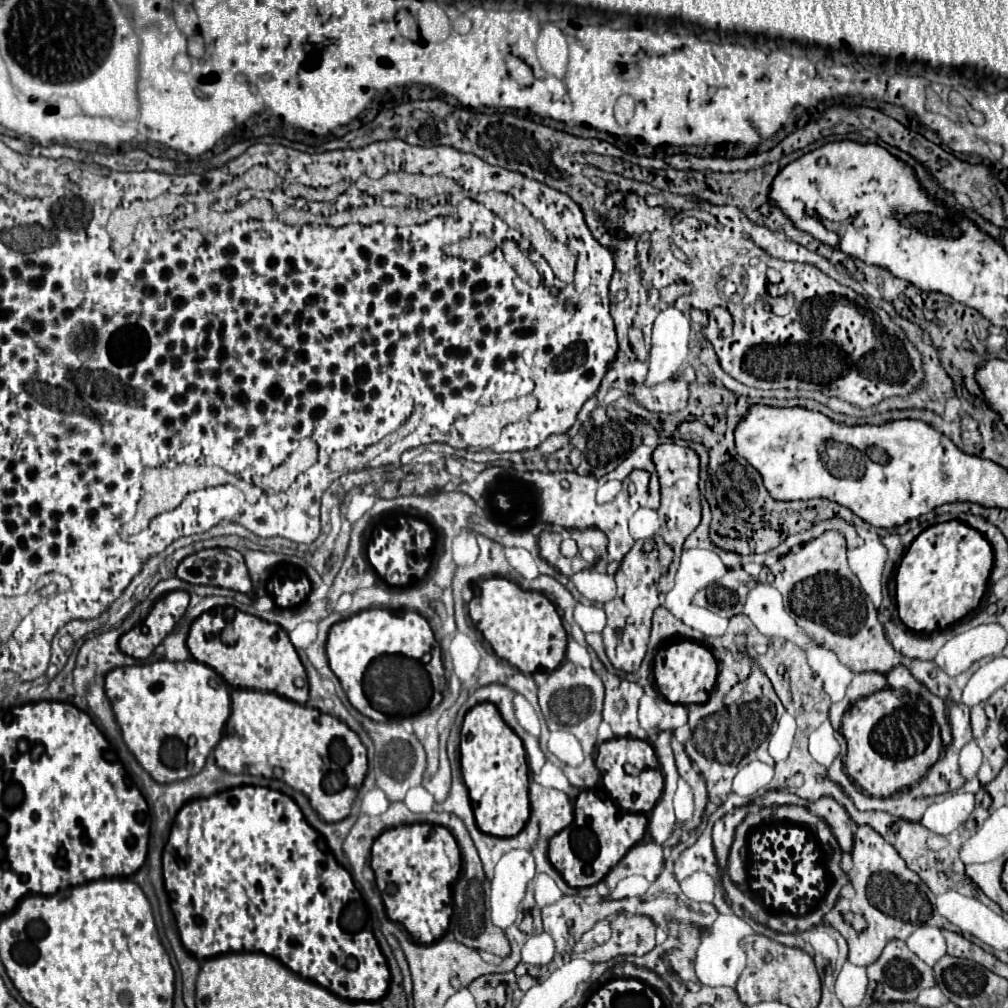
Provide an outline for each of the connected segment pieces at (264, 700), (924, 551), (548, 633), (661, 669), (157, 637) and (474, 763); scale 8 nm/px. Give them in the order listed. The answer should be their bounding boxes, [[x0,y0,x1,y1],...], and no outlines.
[[214,689,368,823],[896,521,994,631],[470,577,566,673],[654,639,718,705],[120,591,190,659],[460,703,530,837]]

